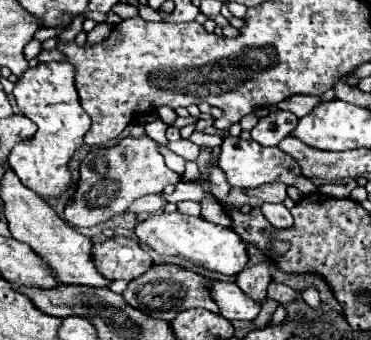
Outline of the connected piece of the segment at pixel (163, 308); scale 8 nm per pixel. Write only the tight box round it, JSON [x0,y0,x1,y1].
[122,264,218,320]

